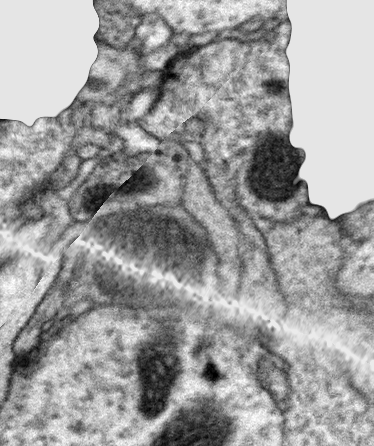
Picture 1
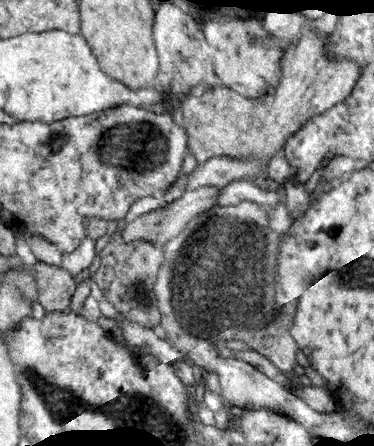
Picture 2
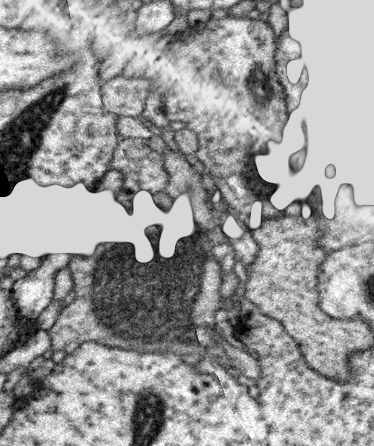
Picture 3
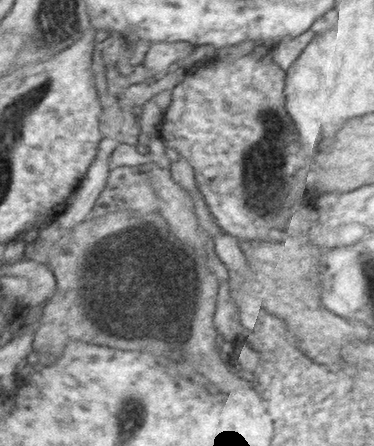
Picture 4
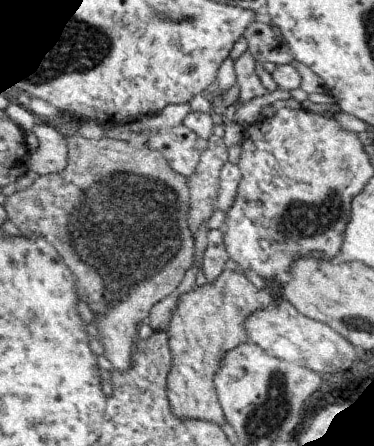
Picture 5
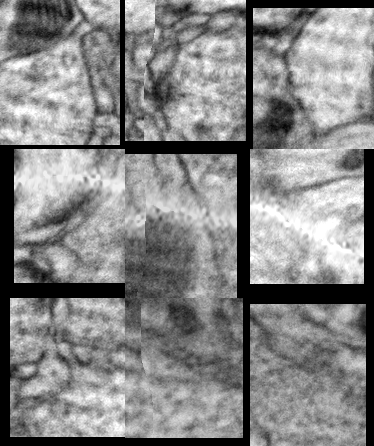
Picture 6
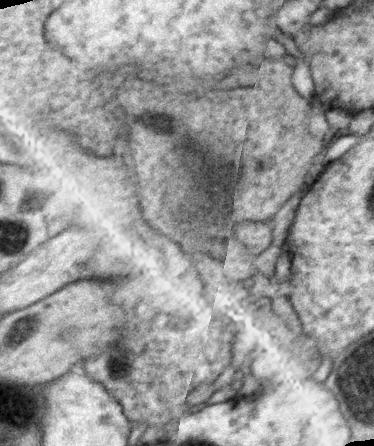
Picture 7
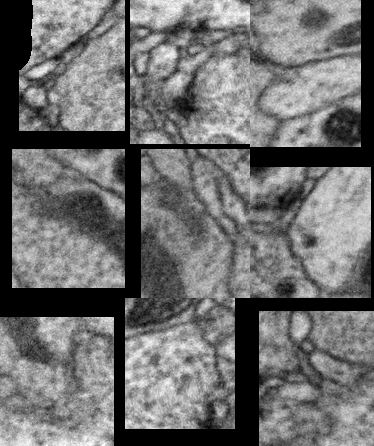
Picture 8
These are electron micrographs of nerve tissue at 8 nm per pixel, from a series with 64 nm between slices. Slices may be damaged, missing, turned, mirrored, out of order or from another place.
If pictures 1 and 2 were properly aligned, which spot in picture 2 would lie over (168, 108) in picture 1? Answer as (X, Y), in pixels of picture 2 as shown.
(52, 226)

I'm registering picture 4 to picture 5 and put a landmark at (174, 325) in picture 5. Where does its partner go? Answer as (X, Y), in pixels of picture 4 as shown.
(243, 323)

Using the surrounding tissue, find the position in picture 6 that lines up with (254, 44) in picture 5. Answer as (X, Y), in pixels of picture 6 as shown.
(101, 52)

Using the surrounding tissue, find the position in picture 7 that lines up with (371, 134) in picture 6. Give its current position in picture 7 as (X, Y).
(27, 375)

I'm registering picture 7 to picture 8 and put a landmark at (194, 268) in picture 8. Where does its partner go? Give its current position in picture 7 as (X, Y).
(177, 186)

